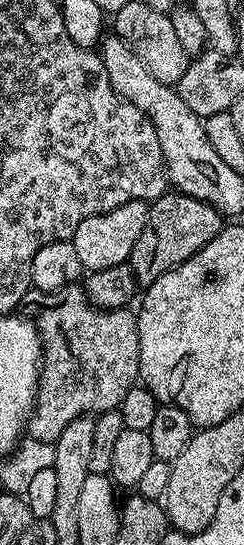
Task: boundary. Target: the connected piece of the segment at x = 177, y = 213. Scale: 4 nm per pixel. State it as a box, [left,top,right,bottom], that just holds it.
[129,191,223,287]

